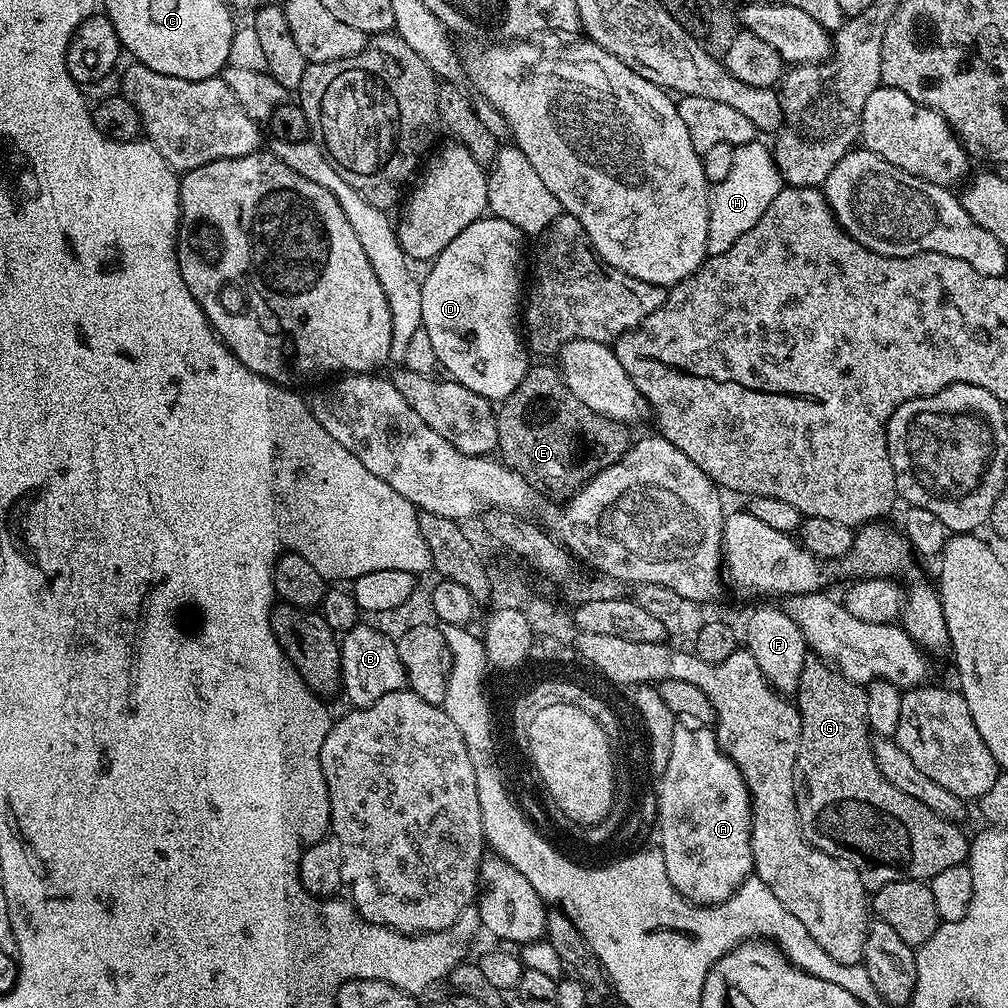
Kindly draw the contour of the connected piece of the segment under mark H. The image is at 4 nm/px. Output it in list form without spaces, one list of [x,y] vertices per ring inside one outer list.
[[[761,142],[742,144],[736,148],[734,166],[730,175],[722,178],[722,182],[711,185],[708,194],[708,254],[722,254],[722,250],[730,250],[762,214],[766,214],[766,206],[774,202],[774,194],[782,187],[780,171],[771,147]]]

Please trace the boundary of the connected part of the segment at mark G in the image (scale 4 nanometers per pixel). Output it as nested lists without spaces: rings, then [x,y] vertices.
[[[812,654],[802,666],[794,703],[800,711],[802,722],[796,755],[796,809],[800,832],[811,848],[822,850],[851,866],[868,890],[899,880],[928,882],[932,877],[942,874],[942,870],[950,870],[950,866],[967,861],[970,840],[967,835],[964,837],[963,827],[940,817],[917,799],[910,798],[879,772],[872,753],[872,736],[866,718],[866,691],[861,685],[850,682],[828,661]]]

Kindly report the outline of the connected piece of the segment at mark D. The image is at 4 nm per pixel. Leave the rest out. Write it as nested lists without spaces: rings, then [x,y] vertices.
[[[485,214],[480,219],[470,222],[470,226],[466,226],[466,230],[462,230],[462,234],[458,234],[458,238],[454,238],[454,242],[450,242],[450,246],[446,246],[446,250],[442,250],[442,254],[438,254],[435,260],[431,261],[429,268],[432,269],[425,276],[422,276],[420,286],[422,290],[422,327],[426,330],[426,334],[430,334],[430,343],[434,346],[437,365],[441,369],[445,368],[448,371],[445,373],[451,379],[457,380],[462,386],[466,386],[466,390],[474,390],[474,394],[482,394],[482,398],[493,402],[505,400],[516,389],[518,382],[522,382],[522,378],[527,374],[530,367],[529,353],[526,351],[526,344],[522,339],[520,329],[522,324],[520,259],[524,256],[524,243],[526,243],[526,237],[524,233],[518,230],[518,226],[510,226],[510,222],[506,222],[502,218]]]

